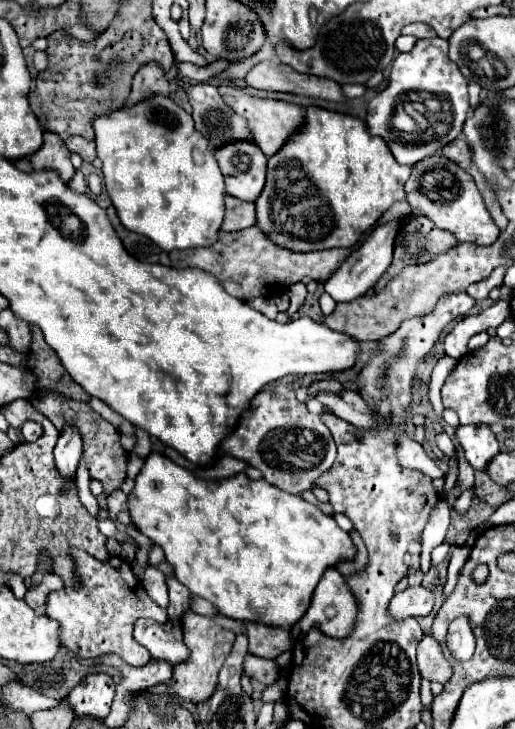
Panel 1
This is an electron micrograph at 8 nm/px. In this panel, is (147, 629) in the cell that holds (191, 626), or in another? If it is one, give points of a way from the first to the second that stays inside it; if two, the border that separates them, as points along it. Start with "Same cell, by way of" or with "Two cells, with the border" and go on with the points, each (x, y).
Two cells, with the border (174, 666), (179, 663), (184, 663), (189, 656), (189, 650), (188, 647), (184, 644), (183, 632), (179, 624)

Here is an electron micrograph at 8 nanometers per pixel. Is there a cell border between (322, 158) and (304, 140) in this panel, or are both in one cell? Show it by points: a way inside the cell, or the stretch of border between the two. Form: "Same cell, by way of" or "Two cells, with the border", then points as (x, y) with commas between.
Same cell, by way of (314, 148)

